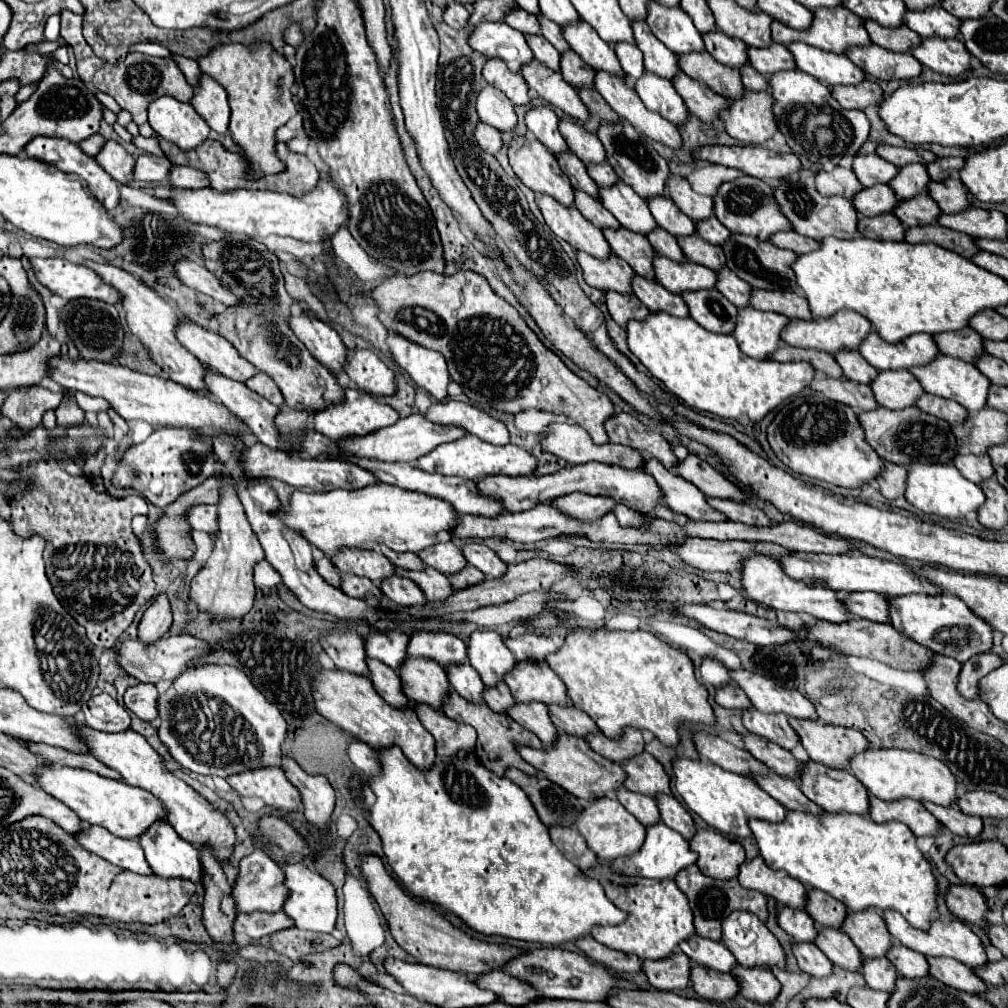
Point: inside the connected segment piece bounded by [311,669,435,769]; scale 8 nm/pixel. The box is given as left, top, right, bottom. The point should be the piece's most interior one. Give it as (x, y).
(348, 700)

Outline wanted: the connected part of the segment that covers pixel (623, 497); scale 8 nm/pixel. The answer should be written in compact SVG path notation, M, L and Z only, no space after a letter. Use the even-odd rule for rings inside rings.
M603 463L571 465L553 475L523 475L523 477L491 475L477 485L479 491L483 491L485 495L491 495L495 499L501 497L503 505L507 505L511 513L533 509L535 505L539 505L539 501L545 503L547 499L563 497L575 491L583 491L589 495L603 493L607 497L615 497L615 501L623 501L623 505L627 505L629 509L639 509L639 513L649 513L649 515L653 515L655 505L667 505L663 501L663 491L659 489L659 485L655 485L655 479L649 473L643 473L643 469L619 469Z

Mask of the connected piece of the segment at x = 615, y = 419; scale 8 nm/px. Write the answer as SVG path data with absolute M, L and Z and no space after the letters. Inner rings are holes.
M617 413L611 419L607 419L605 429L613 443L623 443L645 455L651 455L651 457L659 459L667 469L673 469L679 463L679 459L673 455L669 441L661 433L643 425L633 415ZM619 429L625 429L625 433L619 433Z

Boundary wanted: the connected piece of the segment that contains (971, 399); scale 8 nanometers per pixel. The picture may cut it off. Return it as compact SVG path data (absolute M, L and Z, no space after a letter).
M941 355L941 357L935 357L935 361L931 361L927 365L921 365L921 367L915 367L915 369L909 369L909 371L923 385L923 391L929 393L929 395L937 395L937 397L943 397L943 399L953 399L959 405L963 405L965 409L969 409L969 413L979 411L981 407L985 407L991 381L973 363Z

